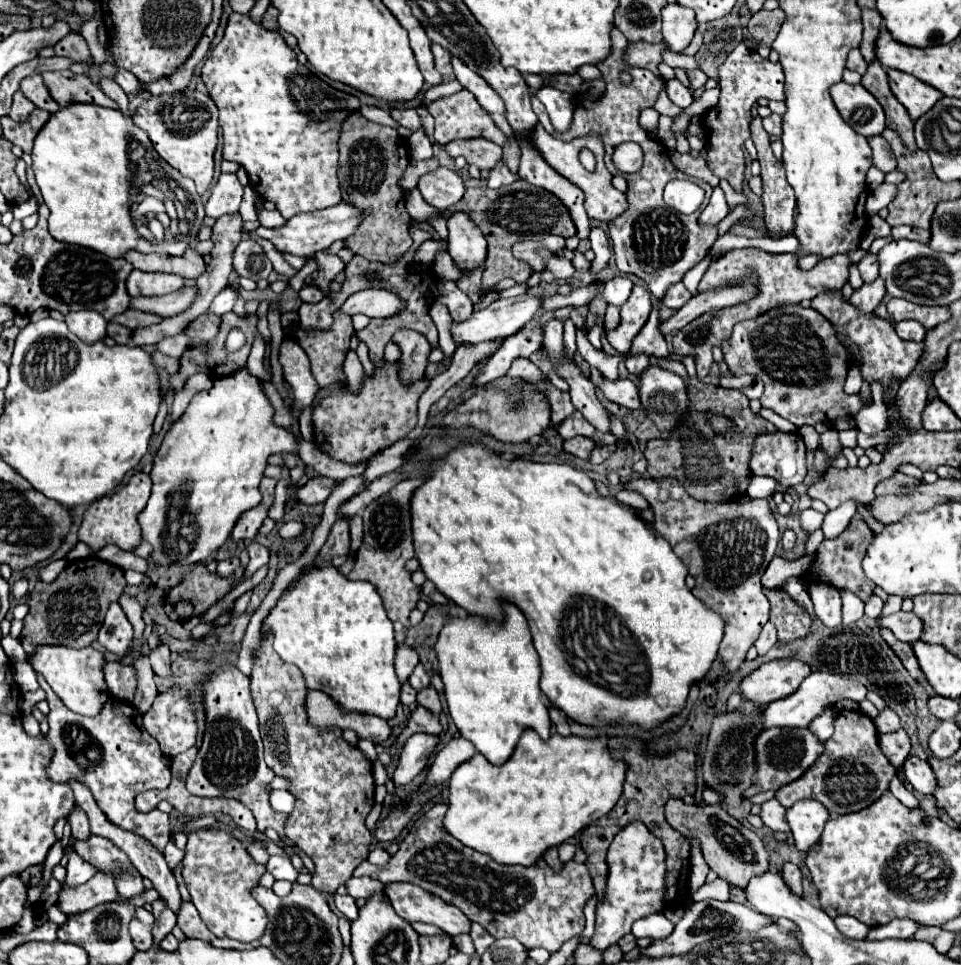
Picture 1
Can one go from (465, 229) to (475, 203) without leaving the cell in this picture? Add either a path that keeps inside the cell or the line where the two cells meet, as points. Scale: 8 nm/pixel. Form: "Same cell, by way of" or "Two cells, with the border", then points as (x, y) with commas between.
Two cells, with the border (447, 220), (455, 212), (467, 213), (471, 222), (477, 225), (477, 228), (487, 239), (488, 258), (486, 263)

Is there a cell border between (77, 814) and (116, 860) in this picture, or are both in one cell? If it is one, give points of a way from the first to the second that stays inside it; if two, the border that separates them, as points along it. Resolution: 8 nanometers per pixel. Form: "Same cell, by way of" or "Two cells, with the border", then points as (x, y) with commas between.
Two cells, with the border (75, 840), (85, 841), (90, 839), (92, 835)

